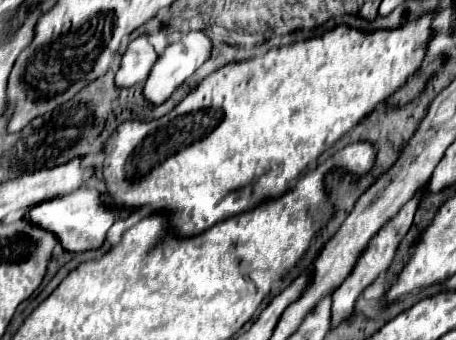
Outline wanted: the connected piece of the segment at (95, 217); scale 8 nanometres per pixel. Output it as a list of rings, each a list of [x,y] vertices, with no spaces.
[[[82,187],[70,195],[62,195],[38,203],[32,211],[26,213],[26,219],[38,223],[40,227],[46,227],[48,231],[52,229],[58,235],[58,239],[62,239],[62,247],[66,251],[88,251],[88,249],[98,249],[106,241],[108,229],[116,221],[126,221],[134,211],[136,209],[132,207],[106,203],[104,195],[94,187]]]

